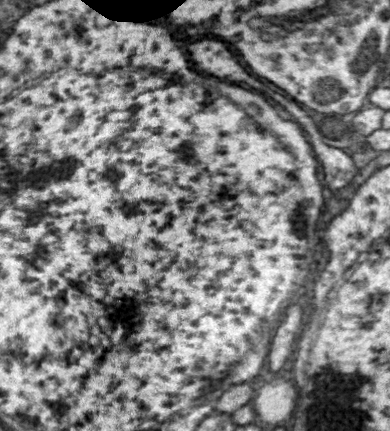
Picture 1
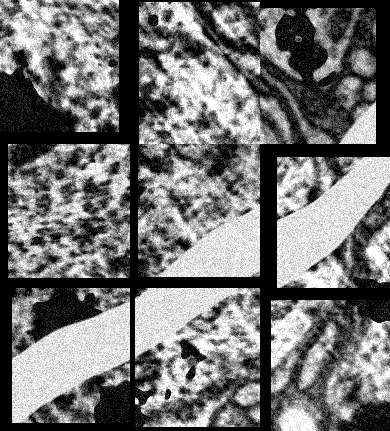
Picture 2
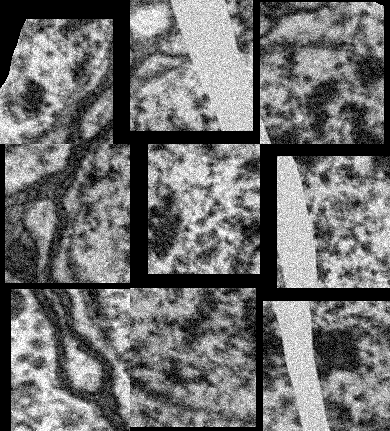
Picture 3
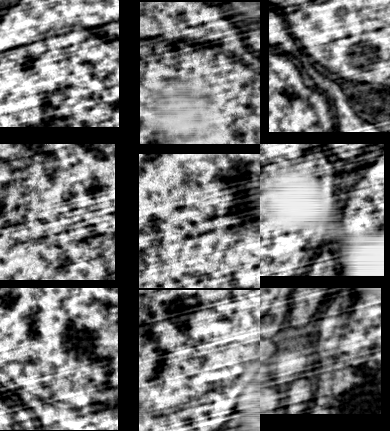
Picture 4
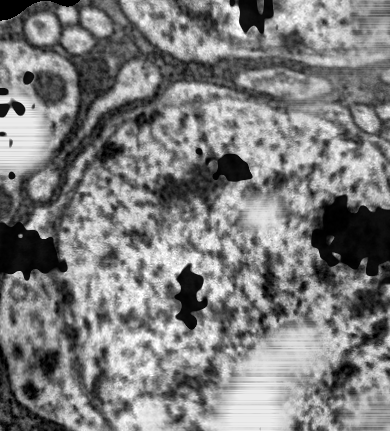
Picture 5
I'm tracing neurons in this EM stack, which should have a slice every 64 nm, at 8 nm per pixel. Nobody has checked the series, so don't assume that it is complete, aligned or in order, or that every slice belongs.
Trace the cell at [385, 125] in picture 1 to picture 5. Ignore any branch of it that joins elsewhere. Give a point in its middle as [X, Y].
[69, 15]

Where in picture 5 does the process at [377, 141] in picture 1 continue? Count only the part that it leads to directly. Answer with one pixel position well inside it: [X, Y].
[100, 24]

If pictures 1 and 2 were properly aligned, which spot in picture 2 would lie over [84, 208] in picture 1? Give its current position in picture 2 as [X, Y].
[103, 167]

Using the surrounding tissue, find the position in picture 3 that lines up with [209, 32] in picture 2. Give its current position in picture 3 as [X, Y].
[112, 376]

